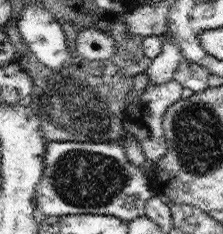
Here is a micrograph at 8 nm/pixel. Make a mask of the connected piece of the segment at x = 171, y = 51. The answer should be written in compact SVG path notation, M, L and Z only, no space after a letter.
M168 35L163 36L161 54L152 59L150 66L145 71L151 85L161 85L161 83L173 80L173 75L183 60L183 52L179 44L175 44L167 37Z

